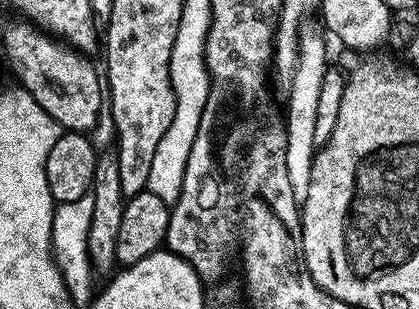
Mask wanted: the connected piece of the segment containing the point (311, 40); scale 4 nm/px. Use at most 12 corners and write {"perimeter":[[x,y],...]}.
{"perimeter":[[299,30],[287,92],[285,164],[293,194],[309,194],[328,37]]}

